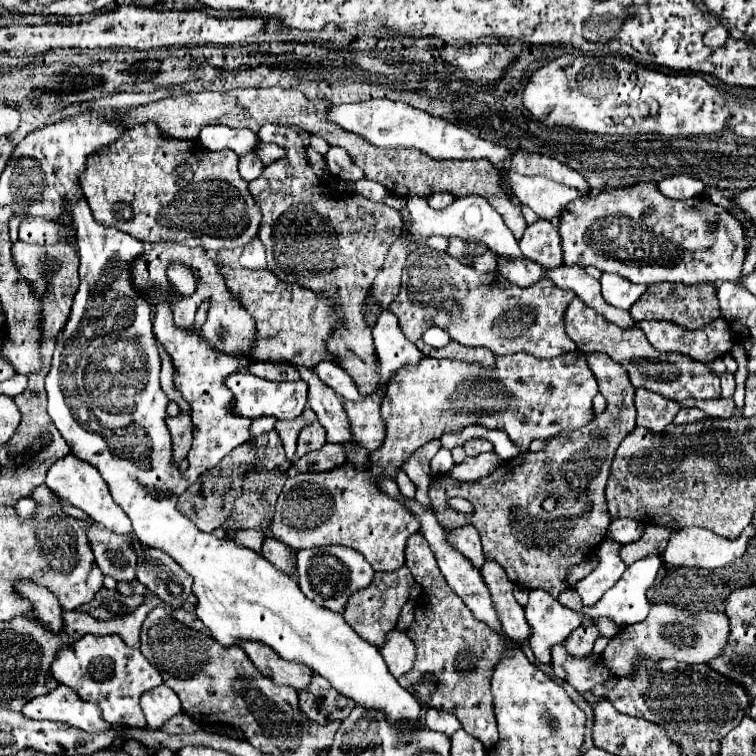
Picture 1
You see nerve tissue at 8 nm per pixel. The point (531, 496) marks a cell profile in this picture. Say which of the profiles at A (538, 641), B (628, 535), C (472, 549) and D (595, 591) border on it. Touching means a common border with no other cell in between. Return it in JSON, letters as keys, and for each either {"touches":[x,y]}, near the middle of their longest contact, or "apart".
{"A":{"touches":[545,591]},"B":{"touches":[607,527]},"C":{"touches":[478,536]},"D":{"touches":[599,545]}}

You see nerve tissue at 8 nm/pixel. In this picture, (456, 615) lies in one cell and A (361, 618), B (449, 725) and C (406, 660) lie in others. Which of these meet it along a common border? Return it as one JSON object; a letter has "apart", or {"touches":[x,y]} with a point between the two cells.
{"A":{"touches":[408,571]},"B":{"touches":[449,713]},"C":{"touches":[415,656]}}

